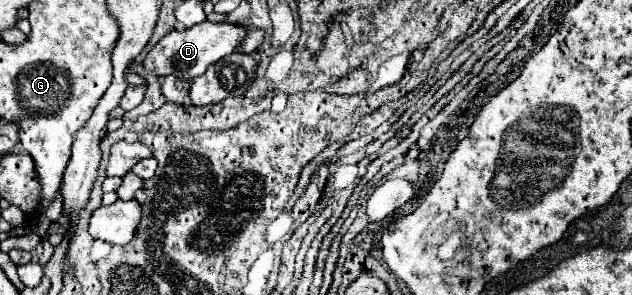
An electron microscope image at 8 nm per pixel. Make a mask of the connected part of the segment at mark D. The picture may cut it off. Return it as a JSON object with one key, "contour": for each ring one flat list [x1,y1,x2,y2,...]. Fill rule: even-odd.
{"contour":[[210,21,194,25,192,29,172,31,168,35,164,35,164,39,160,39,150,49,150,53,144,59,144,67,154,71,160,77,176,75,180,79,194,79,194,77,202,75,204,69,208,69,210,65,220,61,224,55,230,55,230,53,238,51,238,47,246,39,246,35,248,35,248,29,242,27,242,25,210,23]]}

